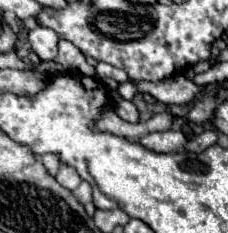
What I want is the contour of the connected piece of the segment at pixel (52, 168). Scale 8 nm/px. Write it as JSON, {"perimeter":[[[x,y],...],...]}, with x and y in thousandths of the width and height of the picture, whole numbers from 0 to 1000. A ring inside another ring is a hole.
{"perimeter":[[[193,661],[193,670],[175,670],[175,678],[167,678],[167,695],[175,695],[175,704],[193,704],[193,721],[211,730],[211,747],[219,747],[219,755],[246,755],[246,747],[254,747],[254,721],[263,721],[254,670],[237,670],[237,661]]]}

